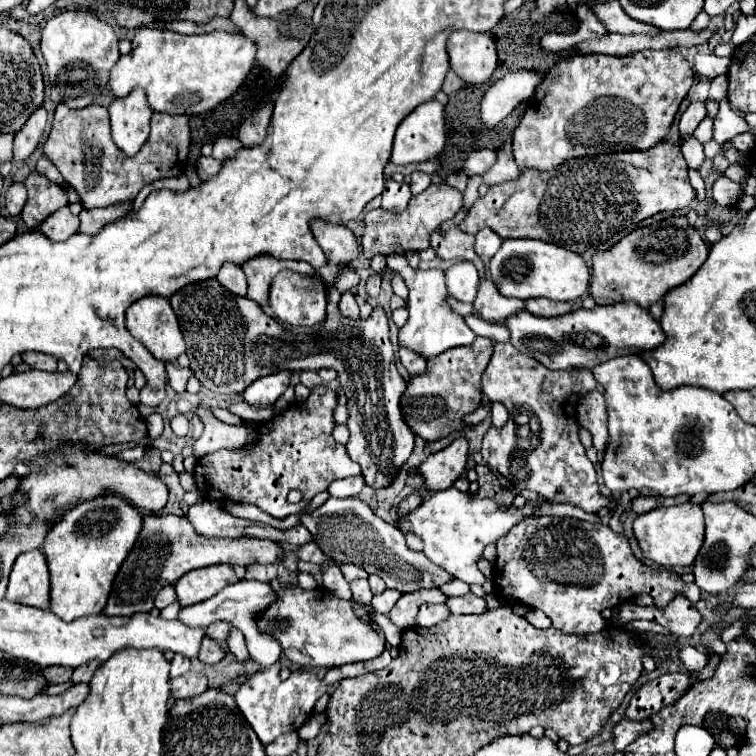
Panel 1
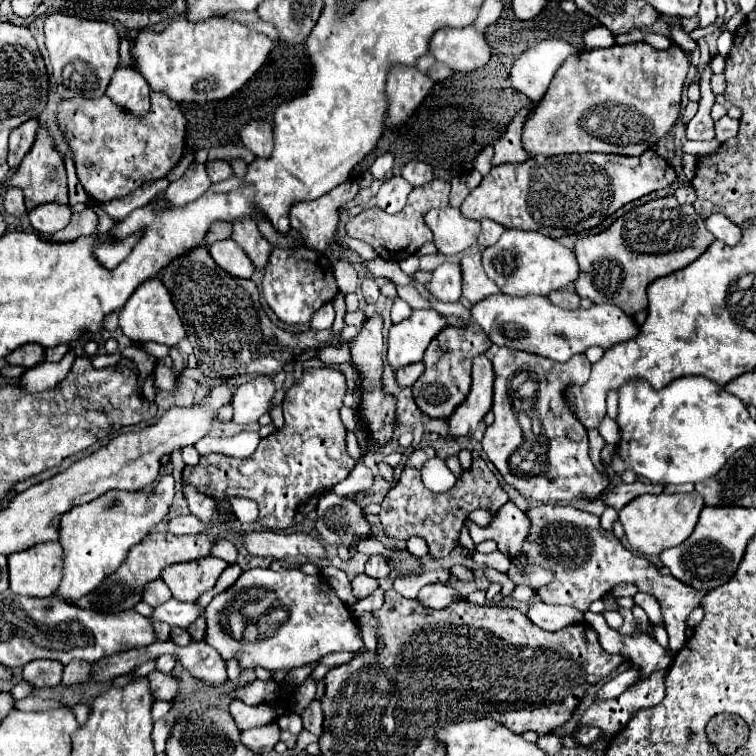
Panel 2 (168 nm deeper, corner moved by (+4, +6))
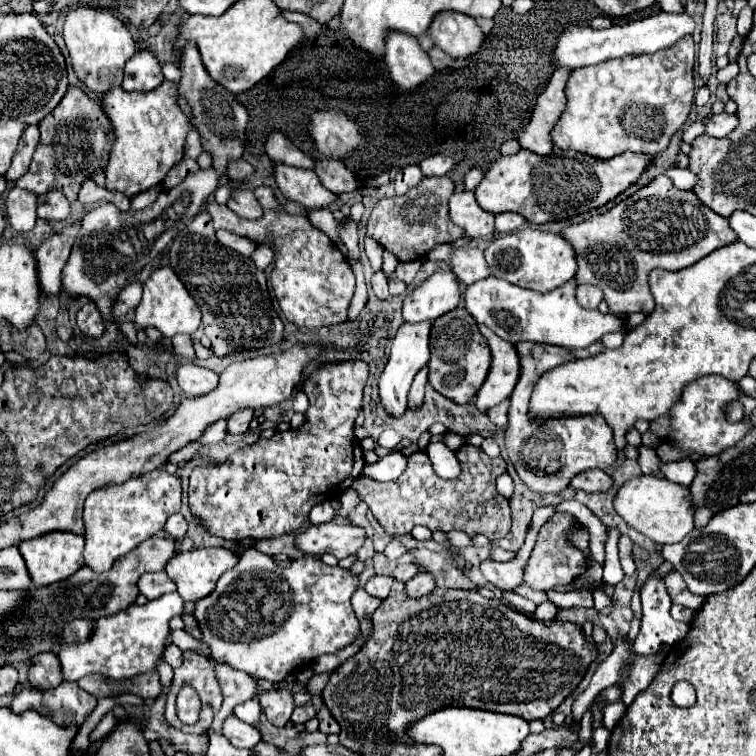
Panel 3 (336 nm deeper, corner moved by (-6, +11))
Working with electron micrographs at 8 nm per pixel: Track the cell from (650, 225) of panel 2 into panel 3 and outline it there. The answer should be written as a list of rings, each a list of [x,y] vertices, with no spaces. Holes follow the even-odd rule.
[[[662,174],[656,176],[650,184],[642,186],[636,194],[628,196],[626,200],[610,208],[608,212],[594,214],[592,218],[580,224],[572,224],[564,228],[562,238],[568,240],[576,252],[576,262],[578,262],[578,270],[574,276],[576,284],[594,284],[602,288],[604,300],[608,302],[610,312],[616,316],[626,316],[632,312],[650,314],[654,310],[654,298],[650,296],[650,288],[648,288],[648,274],[652,268],[664,268],[676,272],[696,264],[710,252],[738,240],[726,218],[704,206],[692,190],[674,188],[672,182]]]

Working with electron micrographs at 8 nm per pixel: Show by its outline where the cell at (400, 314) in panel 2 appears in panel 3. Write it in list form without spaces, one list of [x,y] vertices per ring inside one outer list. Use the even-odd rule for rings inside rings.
[[[436,272],[404,300],[404,320],[410,324],[436,320],[460,304],[460,288],[454,272]]]

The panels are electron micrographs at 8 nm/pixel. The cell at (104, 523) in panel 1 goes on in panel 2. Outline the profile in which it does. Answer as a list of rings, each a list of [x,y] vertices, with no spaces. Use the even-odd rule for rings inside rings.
[[[168,473],[160,479],[158,491],[154,491],[154,493],[108,491],[108,493],[96,497],[94,501],[76,505],[68,513],[64,513],[64,517],[60,521],[60,529],[58,529],[58,533],[60,533],[58,541],[64,551],[64,575],[62,575],[62,583],[56,591],[56,597],[64,603],[76,603],[80,597],[86,597],[92,589],[96,589],[96,585],[100,585],[100,581],[104,581],[124,563],[124,557],[128,557],[128,549],[132,549],[132,545],[140,543],[144,539],[144,535],[150,533],[162,521],[162,517],[170,509],[172,497],[174,497],[174,477]]]

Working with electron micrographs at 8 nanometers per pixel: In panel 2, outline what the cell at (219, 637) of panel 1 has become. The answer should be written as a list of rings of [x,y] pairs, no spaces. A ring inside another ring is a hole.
[[[204,617],[196,619],[196,621],[188,627],[188,631],[190,631],[190,635],[192,635],[194,641],[204,641],[204,629],[206,629],[206,621],[204,621]]]

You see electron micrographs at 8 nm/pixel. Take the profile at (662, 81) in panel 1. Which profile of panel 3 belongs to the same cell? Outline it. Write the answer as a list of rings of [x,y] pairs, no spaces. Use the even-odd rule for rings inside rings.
[[[684,36],[674,46],[654,54],[638,54],[606,60],[602,64],[576,68],[566,84],[568,106],[552,130],[554,146],[560,150],[576,150],[594,158],[612,158],[622,152],[642,152],[656,156],[662,152],[672,134],[682,128],[694,100],[694,64],[696,46],[692,36]]]

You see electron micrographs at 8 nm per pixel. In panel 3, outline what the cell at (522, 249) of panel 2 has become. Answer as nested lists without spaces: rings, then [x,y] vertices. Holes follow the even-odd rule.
[[[522,228],[518,232],[510,232],[492,240],[484,250],[484,258],[496,278],[536,292],[552,292],[554,288],[566,284],[574,278],[578,268],[574,250],[562,236],[534,228]]]

